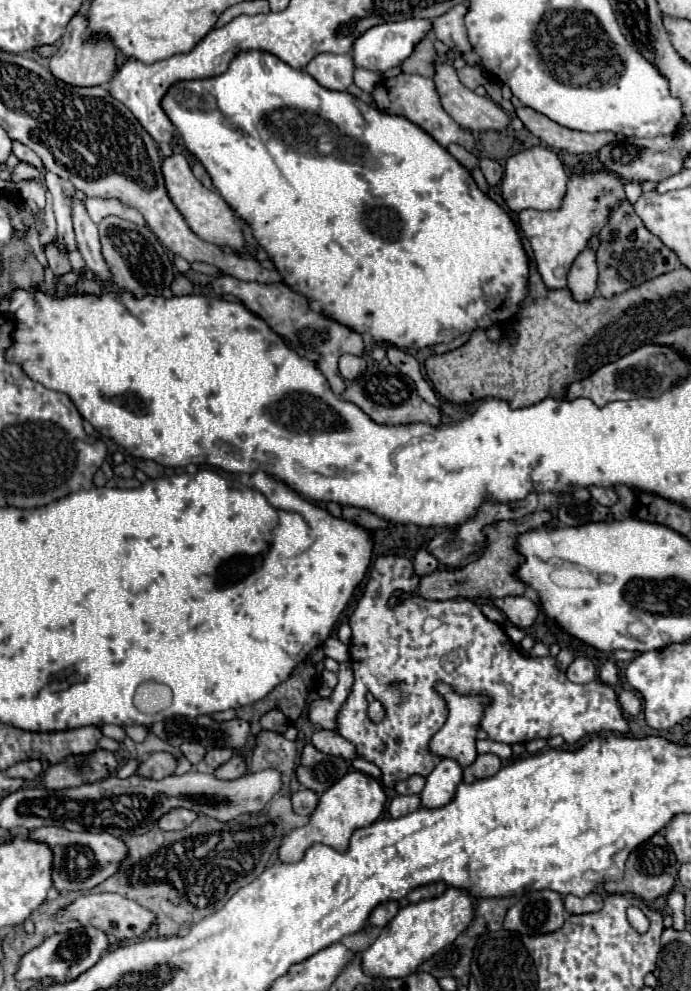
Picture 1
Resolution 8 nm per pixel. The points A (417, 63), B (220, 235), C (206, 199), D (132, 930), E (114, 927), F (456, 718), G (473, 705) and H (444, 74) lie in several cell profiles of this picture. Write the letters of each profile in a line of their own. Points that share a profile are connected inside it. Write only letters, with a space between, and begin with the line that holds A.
A
B C
D E
F G
H

